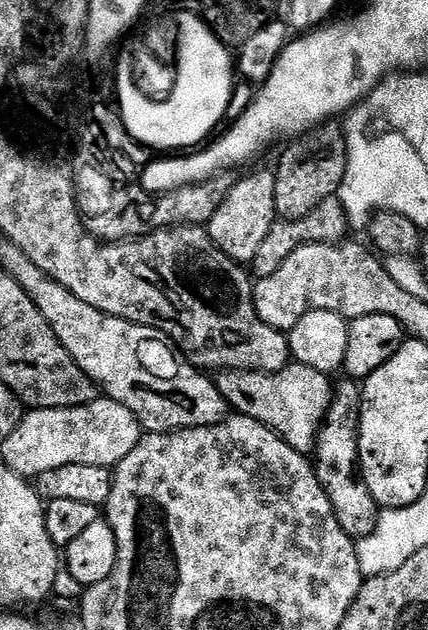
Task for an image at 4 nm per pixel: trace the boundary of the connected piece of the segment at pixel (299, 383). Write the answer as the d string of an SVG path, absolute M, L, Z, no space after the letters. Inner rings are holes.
M311 362L288 363L279 372L233 372L218 373L219 392L238 415L248 416L273 430L293 450L304 454L315 451L319 429L327 419L333 395L332 377L317 370Z

